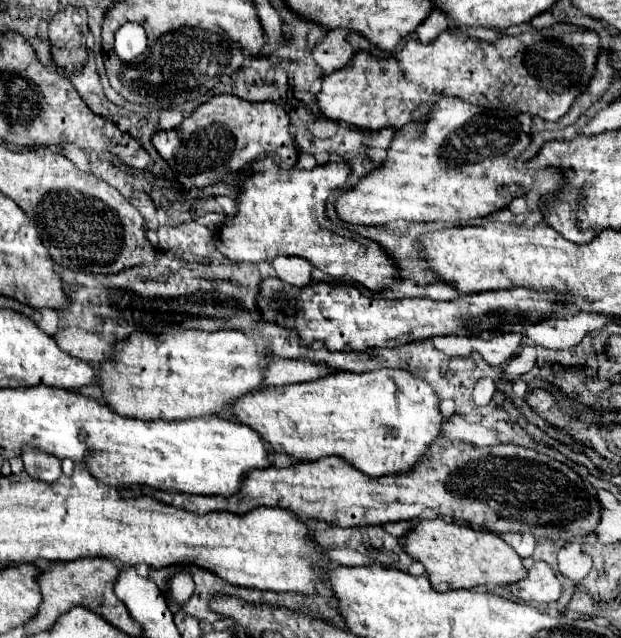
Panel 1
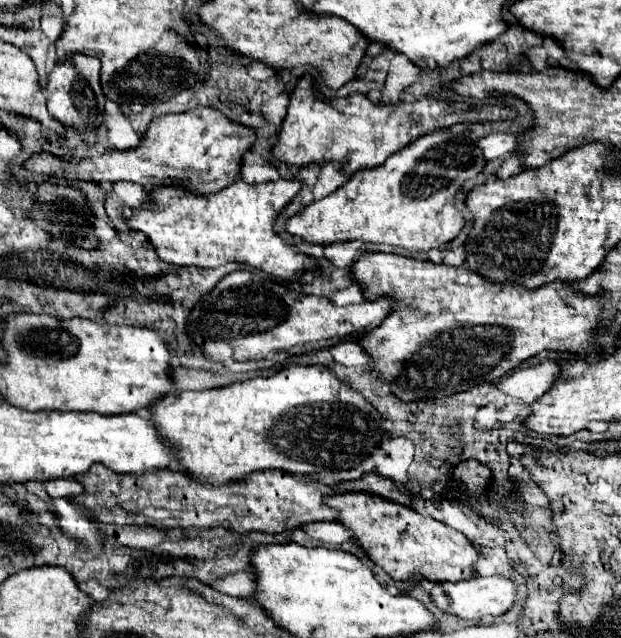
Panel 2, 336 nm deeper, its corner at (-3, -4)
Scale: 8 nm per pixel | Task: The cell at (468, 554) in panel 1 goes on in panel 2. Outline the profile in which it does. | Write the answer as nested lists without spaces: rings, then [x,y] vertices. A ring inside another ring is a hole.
[[[342,492],[328,496],[324,502],[338,510],[336,522],[354,532],[354,540],[366,556],[398,582],[458,582],[474,576],[474,562],[480,558],[478,550],[462,532],[434,518],[420,516],[404,504],[394,504],[394,500],[382,500],[368,492]]]

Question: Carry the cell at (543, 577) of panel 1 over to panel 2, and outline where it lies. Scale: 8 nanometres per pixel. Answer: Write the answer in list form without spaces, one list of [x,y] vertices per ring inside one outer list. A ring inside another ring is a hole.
[[[490,576],[490,578],[470,578],[470,580],[460,580],[460,582],[438,582],[430,590],[430,600],[446,614],[454,614],[462,620],[480,620],[486,614],[500,616],[504,614],[510,606],[512,600],[516,598],[514,584],[502,576]]]

